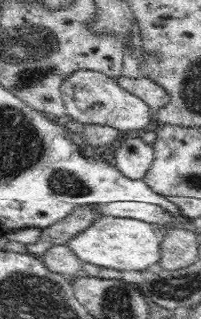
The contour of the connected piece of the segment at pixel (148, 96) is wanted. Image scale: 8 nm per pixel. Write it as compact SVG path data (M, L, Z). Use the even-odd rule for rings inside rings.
M122 75L114 78L124 89L128 90L128 93L135 94L136 97L144 101L153 111L165 109L170 102L170 95L166 93L166 90L146 77L132 79L131 77Z

